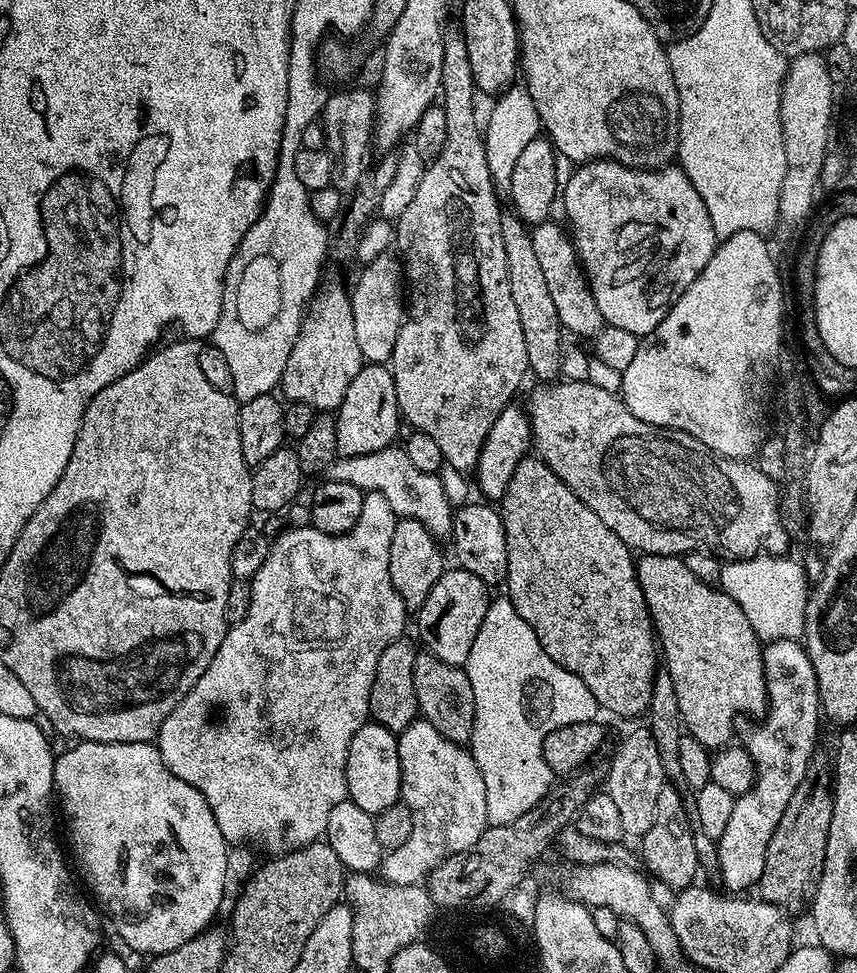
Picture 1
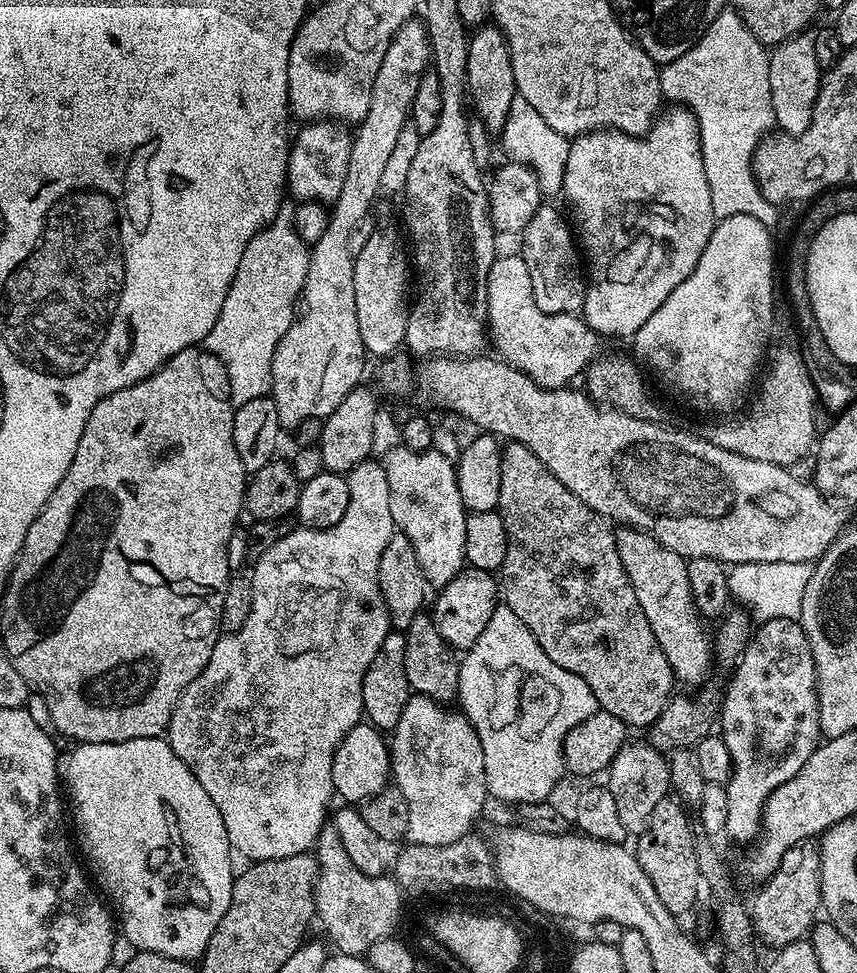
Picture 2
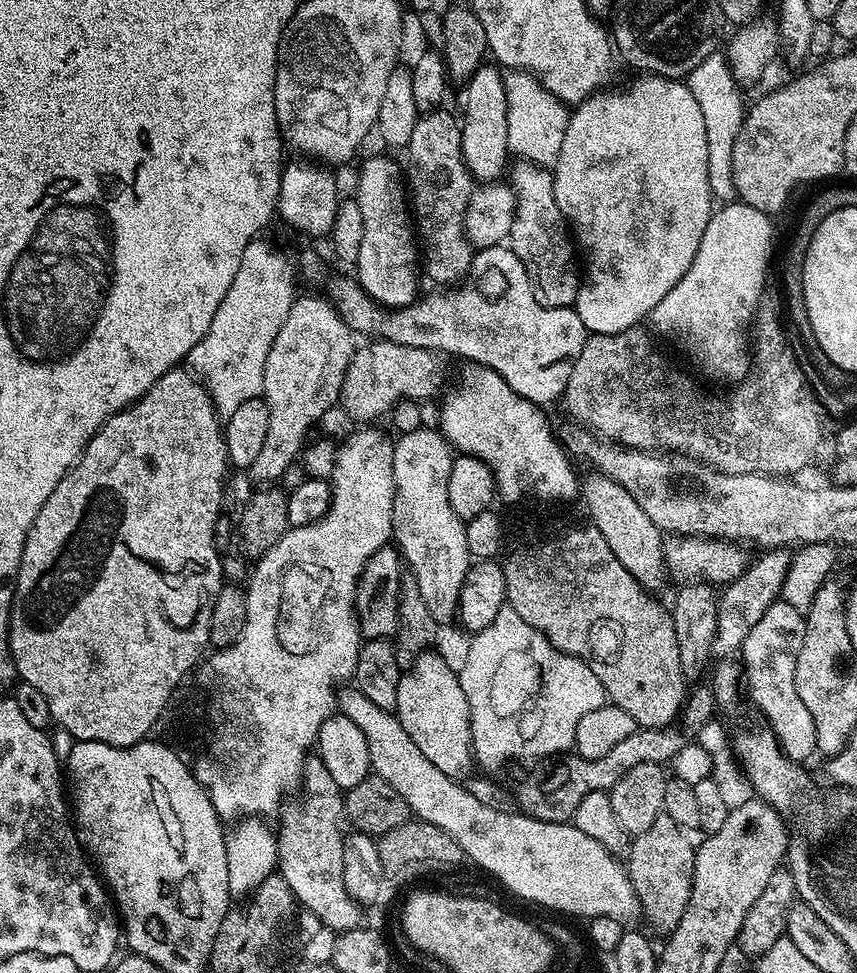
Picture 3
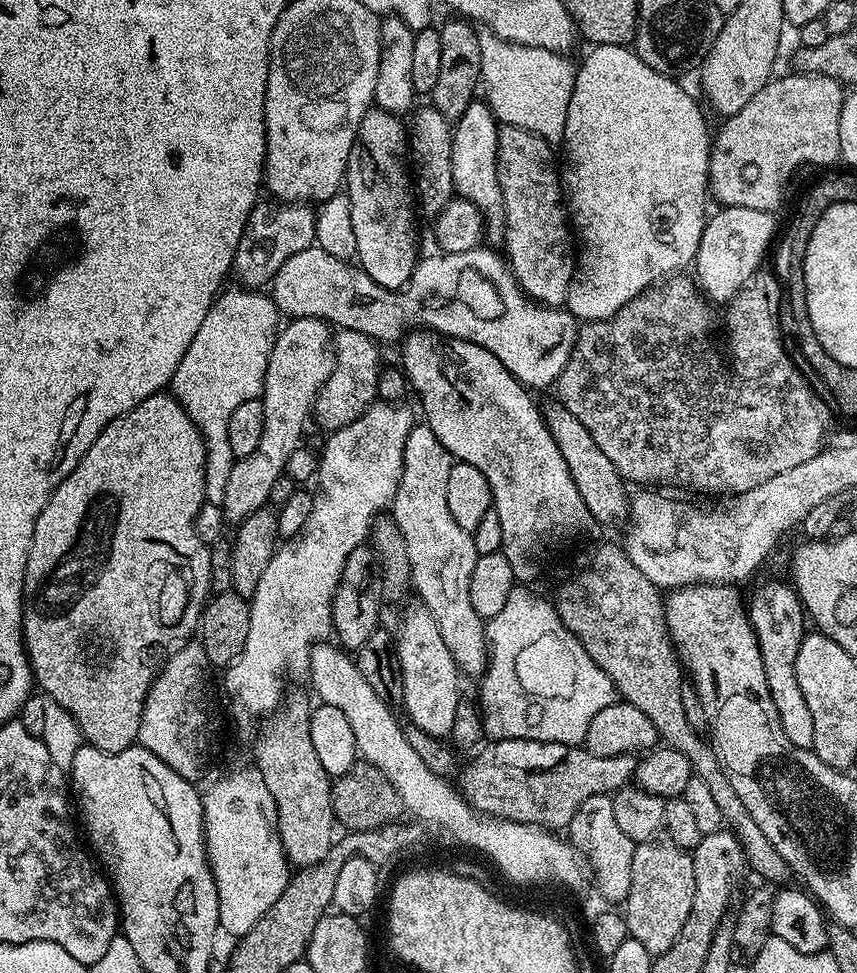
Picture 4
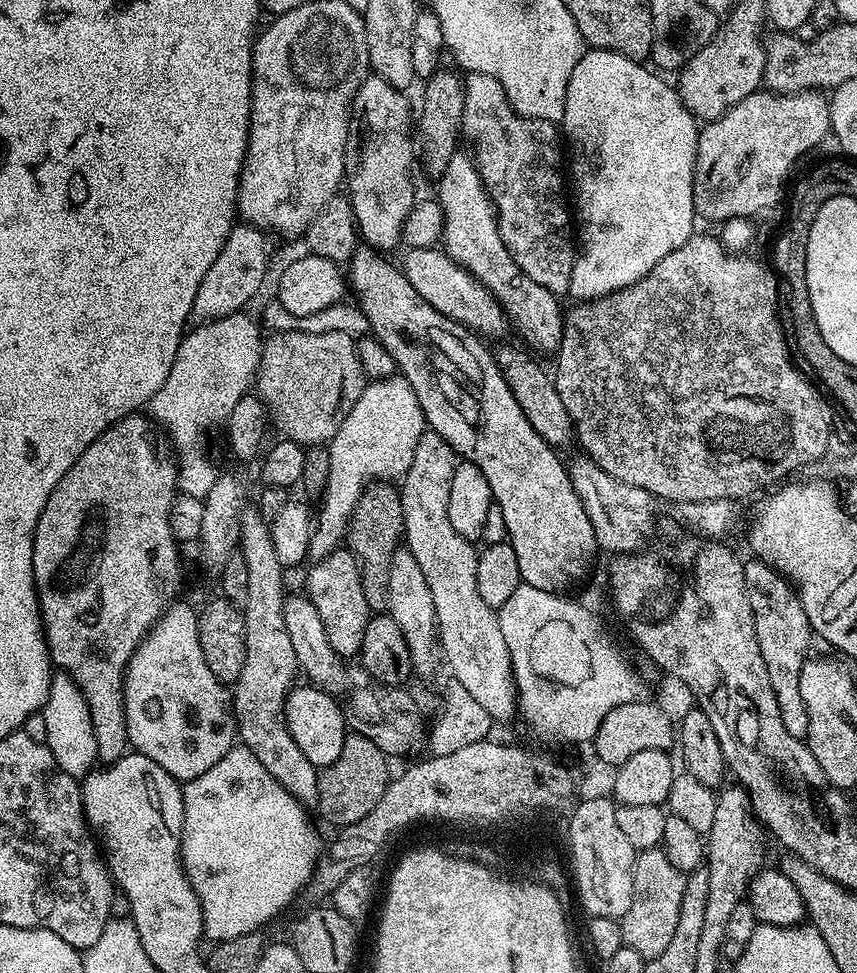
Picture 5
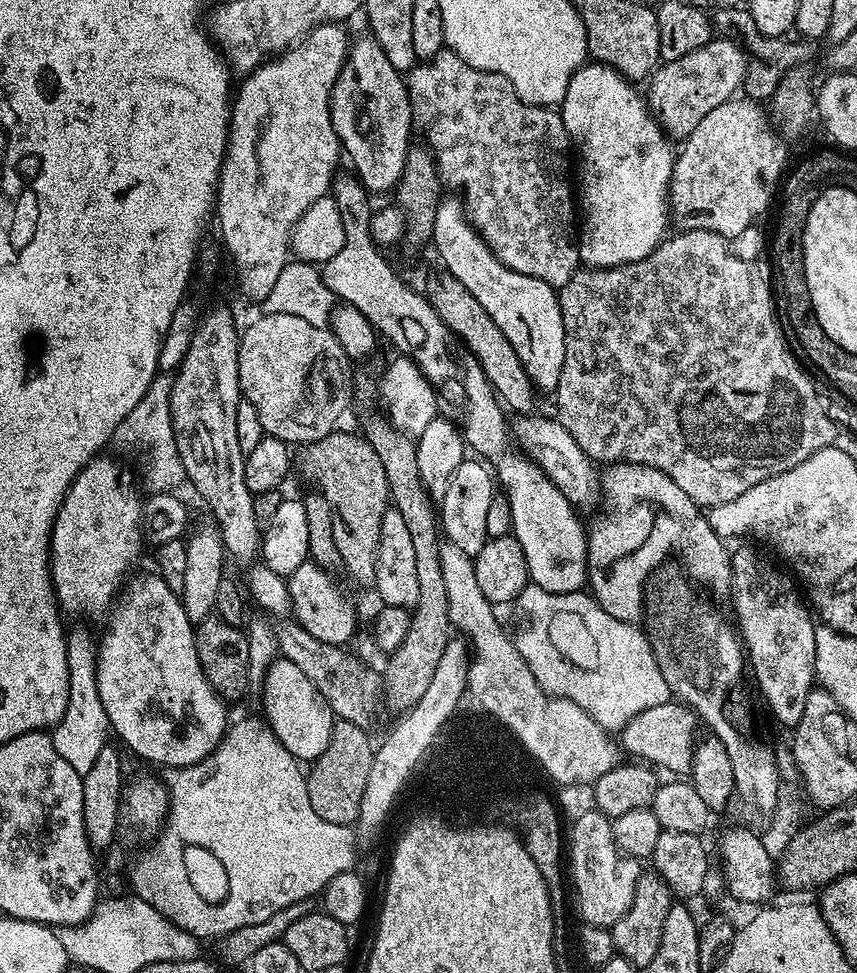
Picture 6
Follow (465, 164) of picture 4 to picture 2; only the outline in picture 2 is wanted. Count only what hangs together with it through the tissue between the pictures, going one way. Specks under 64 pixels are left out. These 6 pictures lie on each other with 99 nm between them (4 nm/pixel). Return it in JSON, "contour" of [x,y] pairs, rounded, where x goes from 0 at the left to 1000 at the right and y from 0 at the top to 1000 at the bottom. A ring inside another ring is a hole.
{"contour":[[[560,27],[547,36],[546,59],[544,60],[544,99],[555,110],[555,119],[574,135],[581,138],[590,129],[595,109],[600,105],[602,85],[600,68],[595,68],[595,51],[586,31],[578,27]]]}

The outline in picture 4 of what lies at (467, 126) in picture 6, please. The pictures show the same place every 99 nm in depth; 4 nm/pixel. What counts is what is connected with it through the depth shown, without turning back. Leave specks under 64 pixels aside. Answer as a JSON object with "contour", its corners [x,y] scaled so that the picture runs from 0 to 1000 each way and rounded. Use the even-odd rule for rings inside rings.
{"contour":[[[594,127],[587,128],[581,138],[581,187],[588,205],[588,249],[590,266],[602,291],[624,311],[636,314],[658,314],[663,311],[663,299],[667,283],[672,281],[673,256],[670,254],[670,238],[658,208],[656,177],[645,149],[630,140],[618,138]]]}

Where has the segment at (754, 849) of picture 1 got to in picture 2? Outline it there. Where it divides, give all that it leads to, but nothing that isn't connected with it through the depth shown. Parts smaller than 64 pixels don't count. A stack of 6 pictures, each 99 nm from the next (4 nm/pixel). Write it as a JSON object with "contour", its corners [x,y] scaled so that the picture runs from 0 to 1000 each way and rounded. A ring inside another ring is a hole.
{"contour":[[[903,635],[888,640],[877,650],[854,692],[849,712],[842,715],[838,728],[839,751],[859,776],[854,801],[847,807],[845,855],[872,868],[887,856],[896,818],[912,804],[922,804],[959,764],[950,676],[932,636]]]}

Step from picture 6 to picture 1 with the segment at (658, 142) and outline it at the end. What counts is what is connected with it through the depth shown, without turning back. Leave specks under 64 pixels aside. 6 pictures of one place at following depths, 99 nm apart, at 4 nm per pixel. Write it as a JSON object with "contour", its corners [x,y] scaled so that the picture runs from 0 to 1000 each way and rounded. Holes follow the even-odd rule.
{"contour":[[[688,164],[678,168],[673,173],[677,174],[657,190],[656,214],[658,210],[658,218],[663,221],[662,233],[665,235],[667,249],[672,252],[672,260],[677,263],[681,282],[686,285],[686,293],[691,296],[693,310],[698,310],[698,319],[702,319],[706,334],[735,339],[735,343],[748,347],[754,346],[768,335],[768,331],[772,331],[772,327],[777,327],[777,323],[803,297],[805,290],[810,290],[810,286],[814,286],[814,282],[824,277],[824,269],[828,269],[828,265],[835,260],[838,244],[833,240],[828,220],[824,220],[824,208],[819,206],[819,199],[814,199],[814,195],[810,193],[810,187],[805,187],[803,180],[792,171],[762,174],[732,173],[729,169],[723,169],[719,164]]]}

